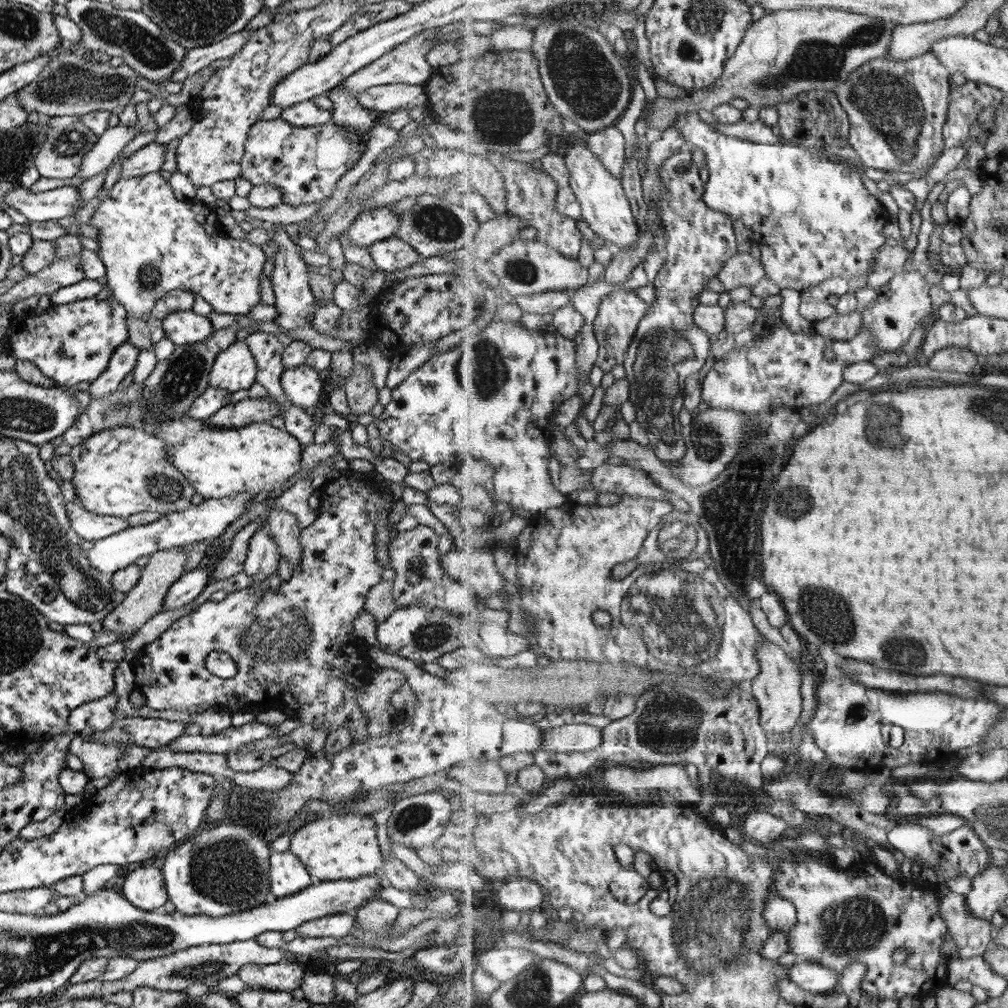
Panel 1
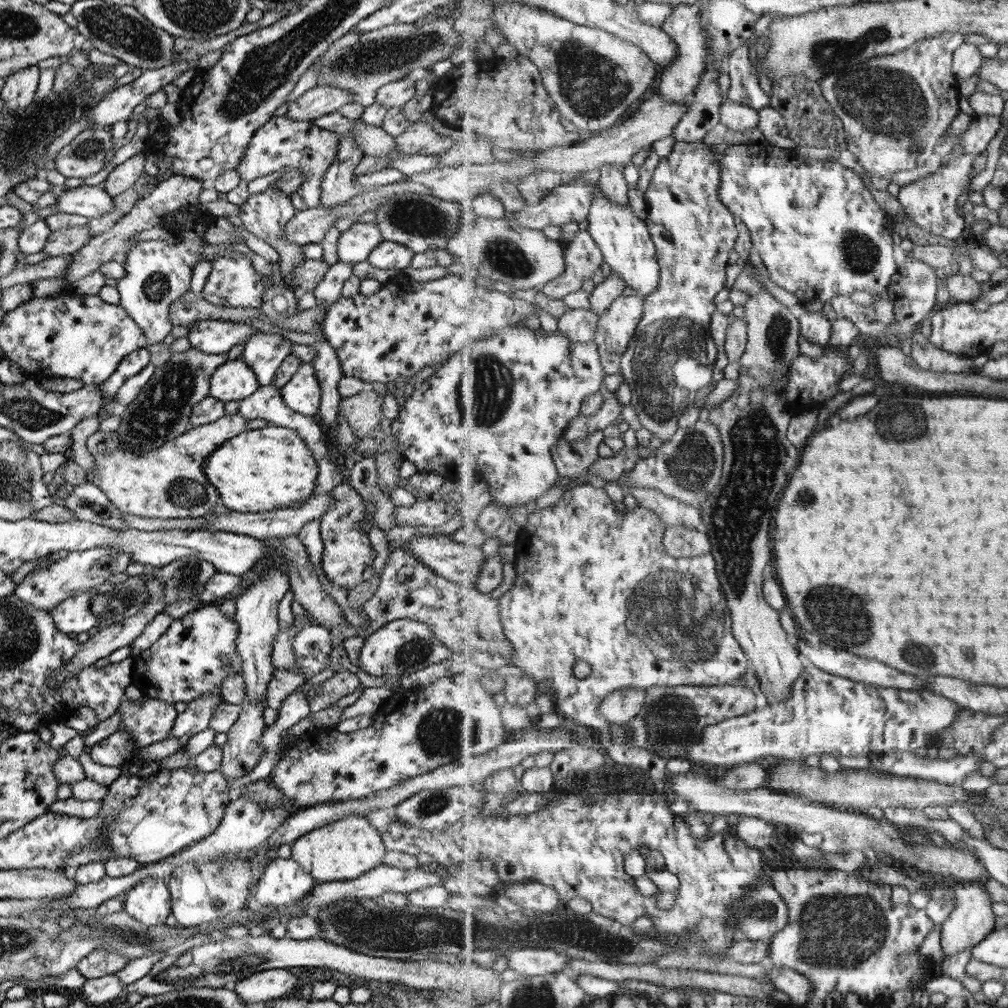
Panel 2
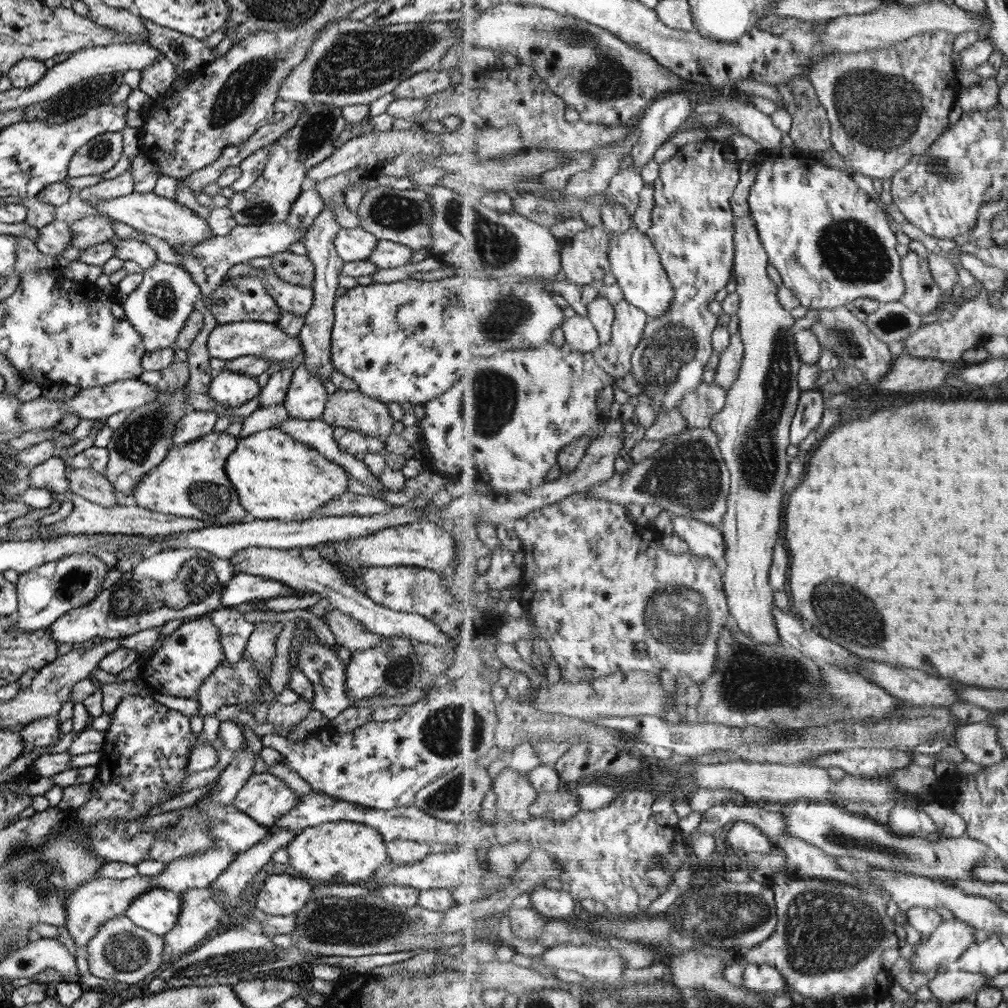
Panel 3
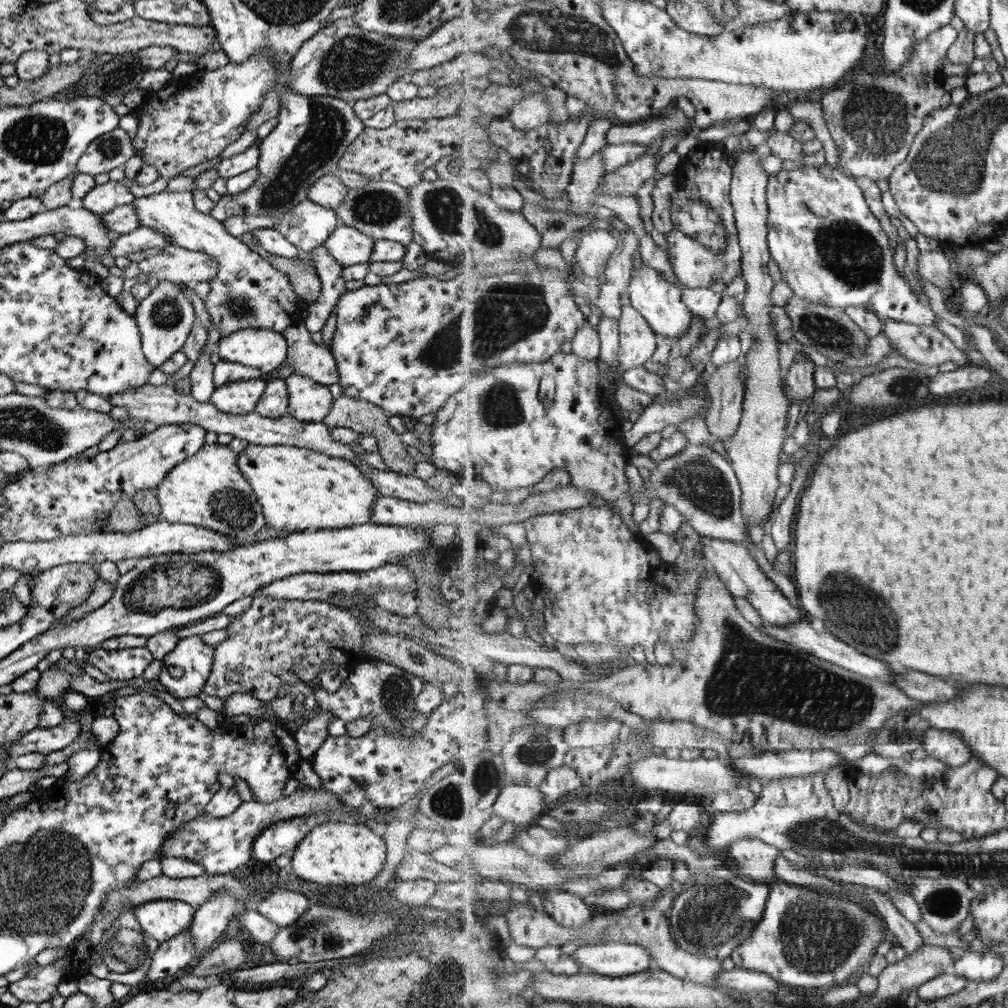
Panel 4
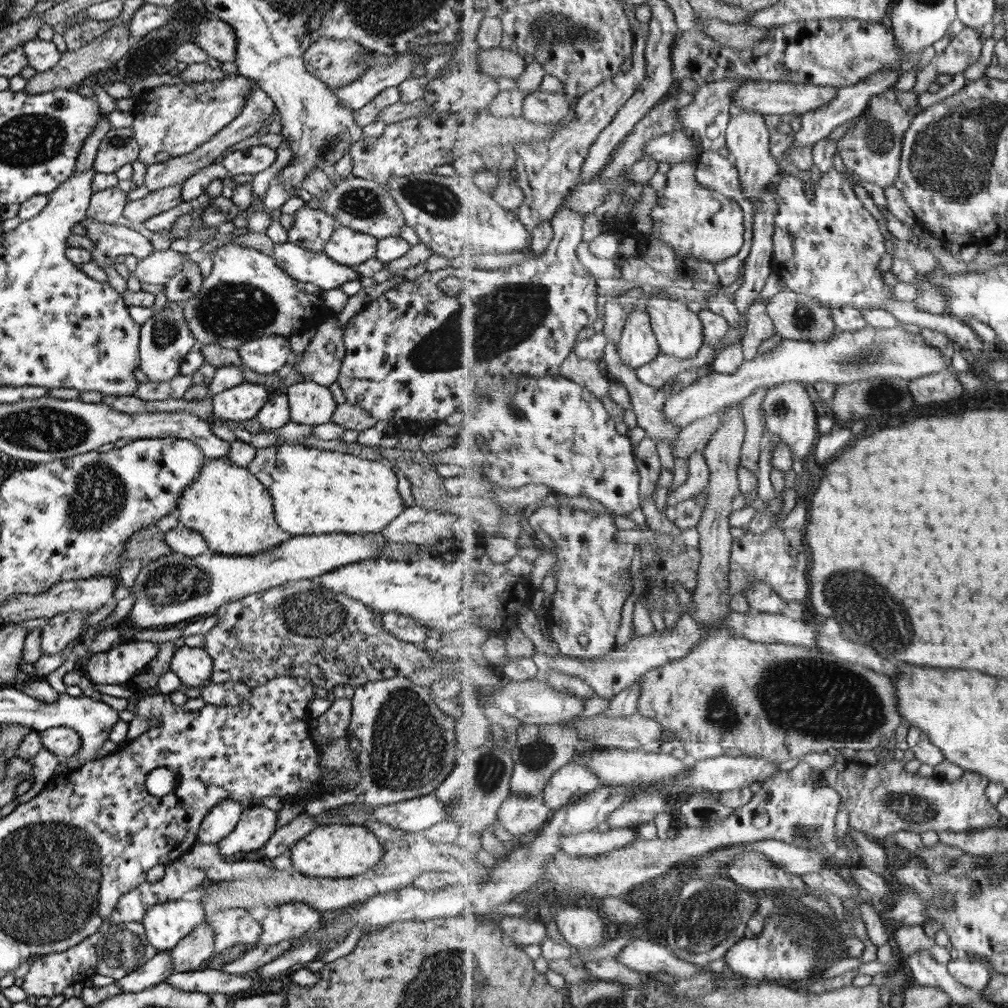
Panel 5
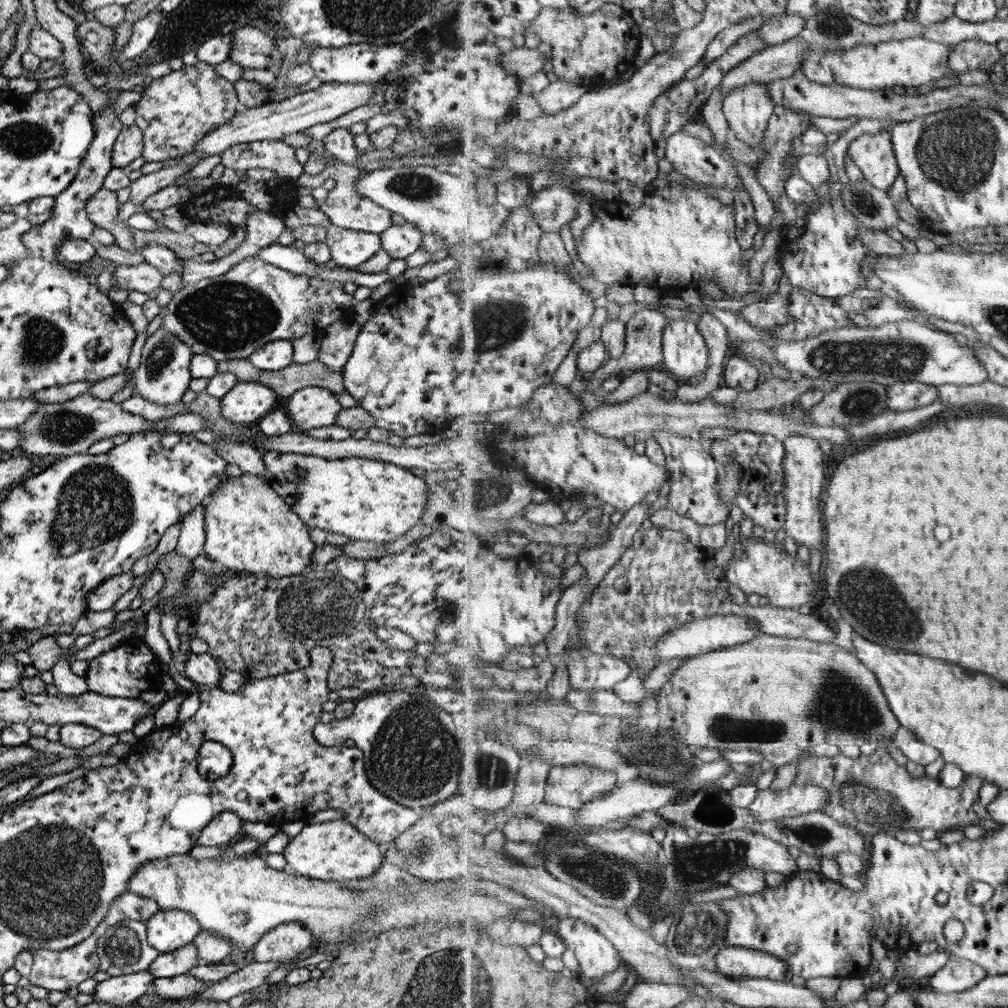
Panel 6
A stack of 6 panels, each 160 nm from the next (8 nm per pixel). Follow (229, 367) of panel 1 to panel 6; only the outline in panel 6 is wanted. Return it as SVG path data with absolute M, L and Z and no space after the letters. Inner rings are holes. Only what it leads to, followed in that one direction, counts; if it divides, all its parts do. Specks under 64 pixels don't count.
M240 378L221 398L221 417L231 423L248 424L265 417L281 399L273 390Z

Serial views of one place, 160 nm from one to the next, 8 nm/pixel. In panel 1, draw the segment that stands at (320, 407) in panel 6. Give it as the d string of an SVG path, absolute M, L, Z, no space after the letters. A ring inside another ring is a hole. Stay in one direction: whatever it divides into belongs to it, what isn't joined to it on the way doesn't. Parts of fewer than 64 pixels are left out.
M305 363L283 369L279 384L291 405L303 410L314 406L319 400L319 394L324 391L322 373Z

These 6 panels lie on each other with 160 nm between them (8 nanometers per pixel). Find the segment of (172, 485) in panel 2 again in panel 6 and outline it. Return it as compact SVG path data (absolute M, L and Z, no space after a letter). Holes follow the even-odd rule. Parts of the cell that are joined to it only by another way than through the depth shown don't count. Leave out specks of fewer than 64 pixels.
M247 473L225 477L215 485L209 498L201 502L205 538L202 552L220 569L237 573L251 573L256 576L281 579L299 575L309 568L311 553L315 544L309 539L308 527L288 508L287 503L261 477Z

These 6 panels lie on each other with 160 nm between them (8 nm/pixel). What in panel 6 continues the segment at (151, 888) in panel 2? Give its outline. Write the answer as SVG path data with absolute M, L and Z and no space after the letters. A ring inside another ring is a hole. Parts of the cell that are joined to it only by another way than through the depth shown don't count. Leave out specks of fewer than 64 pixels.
M157 910L144 925L145 942L160 953L171 952L191 943L201 929L196 918L182 910Z

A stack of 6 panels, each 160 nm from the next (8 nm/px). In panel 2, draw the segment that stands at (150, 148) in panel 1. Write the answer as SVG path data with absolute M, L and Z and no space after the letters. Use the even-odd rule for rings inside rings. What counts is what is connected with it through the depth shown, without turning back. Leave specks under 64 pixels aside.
M145 151L133 154L131 158L125 160L125 162L121 162L119 166L115 166L102 184L101 188L105 190L105 193L111 197L115 197L127 191L138 180L138 177L143 174L143 164L146 155Z

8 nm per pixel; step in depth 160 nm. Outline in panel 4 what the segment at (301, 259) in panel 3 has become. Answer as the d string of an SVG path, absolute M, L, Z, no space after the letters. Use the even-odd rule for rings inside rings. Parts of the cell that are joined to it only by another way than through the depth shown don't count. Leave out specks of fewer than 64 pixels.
M268 254L267 261L275 270L287 275L291 290L294 291L299 299L310 304L319 296L319 279L309 268L301 268L301 266L295 264L295 260L277 255Z

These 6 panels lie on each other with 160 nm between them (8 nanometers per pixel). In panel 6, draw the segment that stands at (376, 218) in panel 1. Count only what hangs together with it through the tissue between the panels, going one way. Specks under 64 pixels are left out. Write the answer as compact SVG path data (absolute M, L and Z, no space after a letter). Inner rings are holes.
M338 226L326 228L324 243L336 266L355 269L380 249L378 234L347 230Z

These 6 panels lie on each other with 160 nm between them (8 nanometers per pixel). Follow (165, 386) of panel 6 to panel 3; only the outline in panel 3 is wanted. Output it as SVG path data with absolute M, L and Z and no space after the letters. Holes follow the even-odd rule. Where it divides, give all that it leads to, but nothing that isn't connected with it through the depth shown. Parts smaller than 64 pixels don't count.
M155 260L155 264L143 270L143 279L137 288L126 294L122 301L125 318L140 334L145 351L161 350L172 347L187 315L193 310L193 302L197 300L198 286L191 276L176 264L165 264Z

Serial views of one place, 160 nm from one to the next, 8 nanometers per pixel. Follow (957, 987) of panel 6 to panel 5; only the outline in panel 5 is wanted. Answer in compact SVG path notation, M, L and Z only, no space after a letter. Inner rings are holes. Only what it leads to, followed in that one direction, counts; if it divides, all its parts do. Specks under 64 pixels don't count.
M962 956L954 960L951 959L947 965L955 979L974 990L983 992L990 983L991 970L983 960Z

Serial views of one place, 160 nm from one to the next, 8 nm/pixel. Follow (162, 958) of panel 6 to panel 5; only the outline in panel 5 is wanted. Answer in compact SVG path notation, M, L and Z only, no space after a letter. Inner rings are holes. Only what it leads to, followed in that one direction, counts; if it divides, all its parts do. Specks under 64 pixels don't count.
M204 918L170 949L175 973L193 971L203 966L203 960L207 960L213 954L214 936L212 934L214 934L213 929Z

